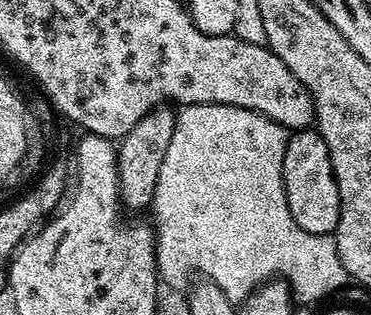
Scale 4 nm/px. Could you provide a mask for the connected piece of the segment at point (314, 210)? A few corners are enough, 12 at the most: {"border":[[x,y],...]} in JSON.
{"border":[[318,129],[287,139],[283,187],[297,228],[334,235],[339,189]]}

